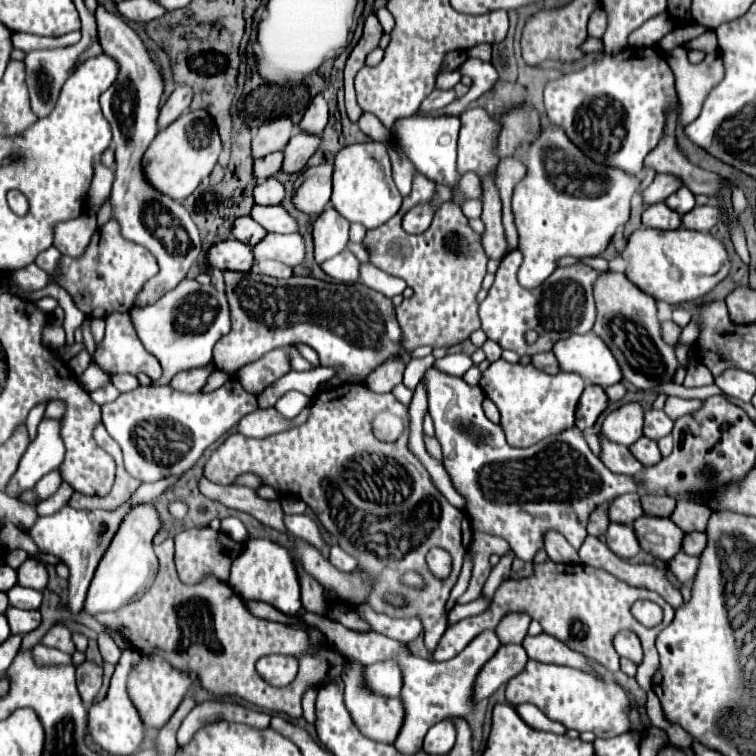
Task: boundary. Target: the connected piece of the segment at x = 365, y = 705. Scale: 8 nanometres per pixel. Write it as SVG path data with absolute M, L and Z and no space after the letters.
M349 657L349 663L343 671L343 681L345 681L345 705L355 721L355 725L359 727L359 731L363 735L367 735L370 739L381 741L384 743L394 743L403 724L403 707L401 707L401 699L385 699L379 695L369 693L367 689L363 689L363 679L361 679L361 669L363 665L359 661L353 661Z

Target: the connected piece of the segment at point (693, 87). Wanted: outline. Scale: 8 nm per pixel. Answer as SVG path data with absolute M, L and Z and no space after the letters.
M675 47L673 51L669 51L667 63L675 75L679 123L685 127L699 117L707 93L723 79L723 63L719 53L711 53L699 65L691 65L683 47Z

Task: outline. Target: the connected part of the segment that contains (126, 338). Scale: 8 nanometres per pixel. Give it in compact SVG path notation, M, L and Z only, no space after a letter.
M113 313L107 317L107 329L105 329L105 337L103 341L97 345L97 351L95 351L95 361L97 365L109 373L109 375L115 375L115 373L131 373L131 375L137 375L137 373L145 373L151 377L151 381L159 381L159 377L163 375L163 369L161 369L161 363L157 361L157 357L153 357L149 351L145 351L145 347L141 345L137 333L135 333L135 327L131 323L131 317L129 313Z

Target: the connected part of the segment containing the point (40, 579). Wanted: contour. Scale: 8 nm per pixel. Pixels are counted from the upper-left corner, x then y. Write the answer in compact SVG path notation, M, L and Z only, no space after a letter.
M27 559L17 569L17 575L19 575L19 585L23 585L23 587L45 591L49 585L49 573L47 573L45 565L35 561L35 559Z

